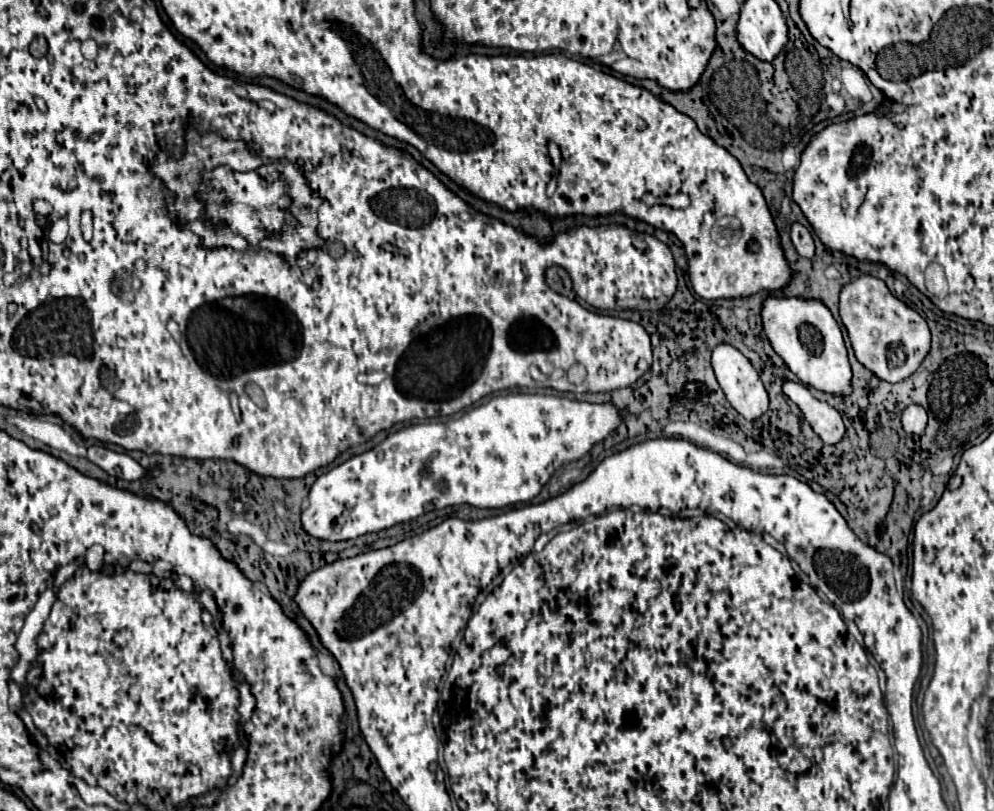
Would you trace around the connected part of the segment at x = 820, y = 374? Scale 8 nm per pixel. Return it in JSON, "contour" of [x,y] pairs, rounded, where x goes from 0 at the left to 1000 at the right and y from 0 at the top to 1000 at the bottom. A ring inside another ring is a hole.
{"contour":[[[774,364],[766,376],[766,398],[778,433],[790,445],[806,472],[838,487],[856,485],[856,450],[852,443],[852,430],[846,406],[832,376],[828,376],[824,369]]]}

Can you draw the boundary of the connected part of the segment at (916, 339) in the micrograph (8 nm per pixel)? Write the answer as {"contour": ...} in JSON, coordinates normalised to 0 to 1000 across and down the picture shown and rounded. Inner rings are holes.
{"contour":[[[868,339],[846,356],[844,386],[862,445],[892,472],[912,467],[935,435],[937,411],[929,391],[898,366],[892,351],[878,339]]]}

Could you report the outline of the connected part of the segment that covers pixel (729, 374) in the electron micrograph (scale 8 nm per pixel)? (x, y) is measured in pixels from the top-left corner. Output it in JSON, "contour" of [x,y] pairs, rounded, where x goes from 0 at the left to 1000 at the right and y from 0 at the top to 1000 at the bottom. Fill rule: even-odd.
{"contour":[[[725,423],[717,430],[717,455],[719,455],[719,462],[721,462],[721,470],[725,475],[725,480],[729,482],[729,490],[733,492],[733,497],[754,519],[758,517],[764,517],[770,507],[772,507],[772,499],[774,499],[774,490],[772,490],[772,482],[768,477],[768,470],[762,460],[762,455],[756,450],[756,445],[743,433],[739,430],[737,425],[731,425],[731,423]]]}

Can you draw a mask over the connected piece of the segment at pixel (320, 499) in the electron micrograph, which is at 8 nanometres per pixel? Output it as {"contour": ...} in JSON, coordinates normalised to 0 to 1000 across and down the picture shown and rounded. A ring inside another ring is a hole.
{"contour":[[[513,483],[510,487],[502,487],[502,490],[496,490],[492,497],[488,499],[482,499],[474,507],[469,507],[462,517],[454,517],[454,519],[448,519],[448,522],[418,522],[418,524],[411,524],[411,527],[405,527],[397,534],[391,534],[379,551],[367,556],[367,559],[361,559],[361,561],[355,561],[351,564],[347,571],[335,576],[333,581],[325,583],[323,588],[317,591],[315,600],[311,603],[311,623],[309,628],[305,628],[303,633],[303,650],[307,657],[311,657],[313,662],[319,662],[323,667],[349,667],[349,665],[359,665],[363,660],[369,660],[369,657],[379,657],[379,655],[385,655],[385,652],[391,652],[399,645],[407,645],[407,642],[413,642],[413,640],[420,640],[424,637],[432,623],[440,623],[442,620],[442,628],[446,625],[454,625],[454,623],[476,623],[476,625],[490,625],[490,628],[498,628],[498,625],[508,625],[508,623],[516,623],[520,618],[534,618],[542,605],[544,600],[554,591],[554,586],[564,578],[566,573],[570,571],[576,571],[576,568],[582,568],[585,564],[589,564],[595,551],[603,544],[609,544],[617,531],[621,531],[623,522],[627,522],[627,504],[619,502],[619,497],[591,497],[591,494],[578,494],[578,492],[572,492],[572,490],[560,490],[560,487],[549,487],[540,485],[525,485],[525,483]]]}

